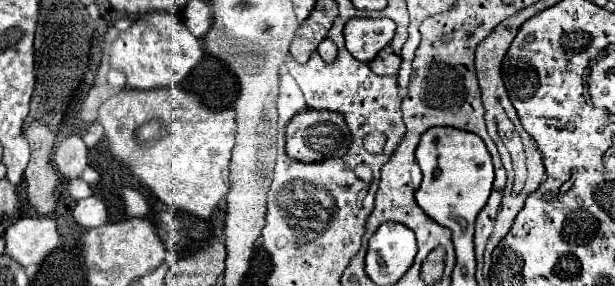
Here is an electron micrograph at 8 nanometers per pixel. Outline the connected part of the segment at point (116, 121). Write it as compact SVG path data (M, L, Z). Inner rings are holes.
M181 87L165 89L123 89L109 97L99 109L99 123L105 127L111 153L123 161L163 203L189 215L209 219L217 203L229 191L229 161L235 147L235 111L209 109L197 93ZM157 119L163 123L161 139L141 143L137 129Z

